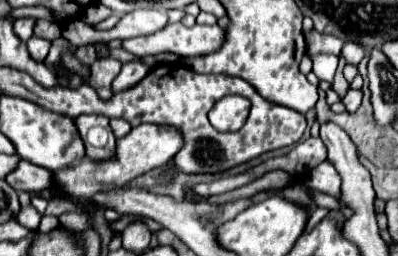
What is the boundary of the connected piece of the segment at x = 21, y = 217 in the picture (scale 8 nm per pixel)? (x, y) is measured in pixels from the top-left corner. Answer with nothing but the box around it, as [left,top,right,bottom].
[17,205,41,230]

